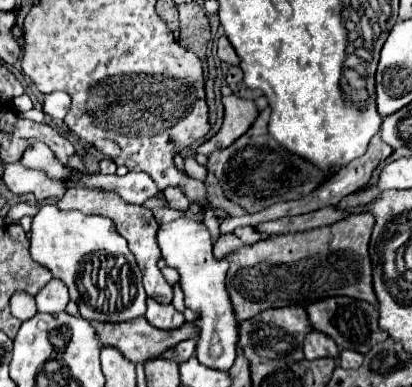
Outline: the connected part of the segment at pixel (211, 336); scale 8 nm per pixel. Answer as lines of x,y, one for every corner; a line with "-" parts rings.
187,217
161,225
157,231
157,243
161,247
163,257
167,259
167,265
179,271
181,289
185,293
185,305
199,315
201,333
195,347
199,363
217,371
227,371
235,361
235,347
237,347
235,345
237,319
233,317
233,309
225,291
225,273
229,269
227,261
217,261
213,257
211,253
213,245
207,227
201,221
193,221

